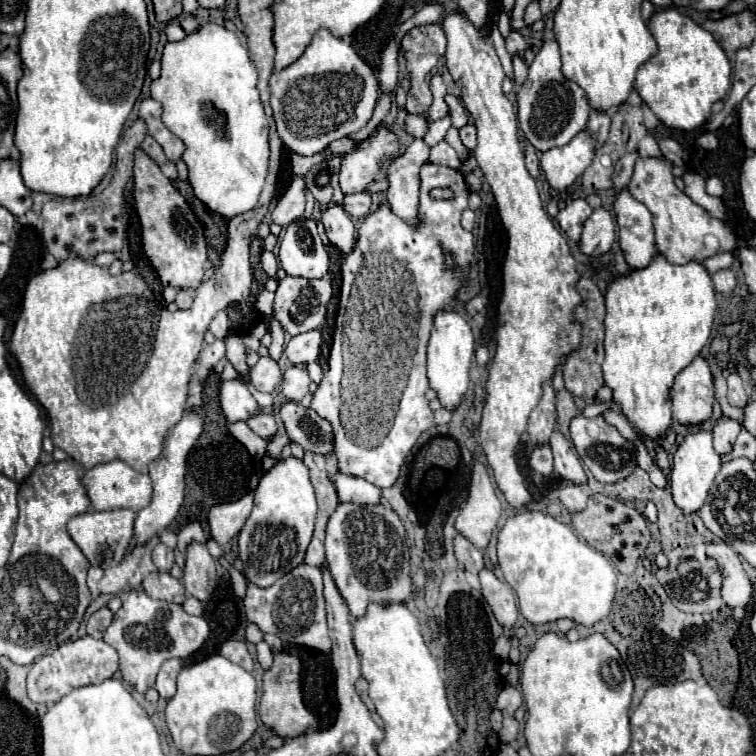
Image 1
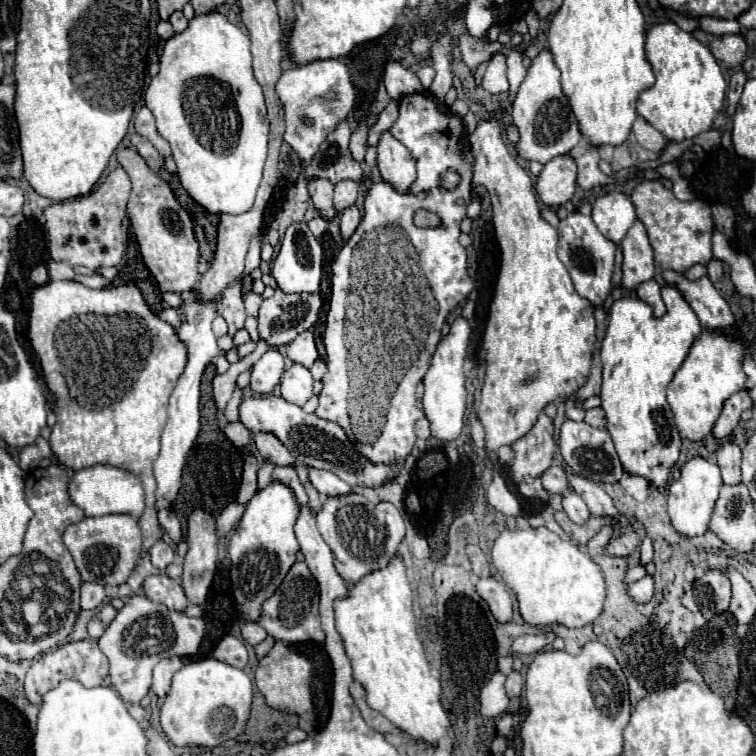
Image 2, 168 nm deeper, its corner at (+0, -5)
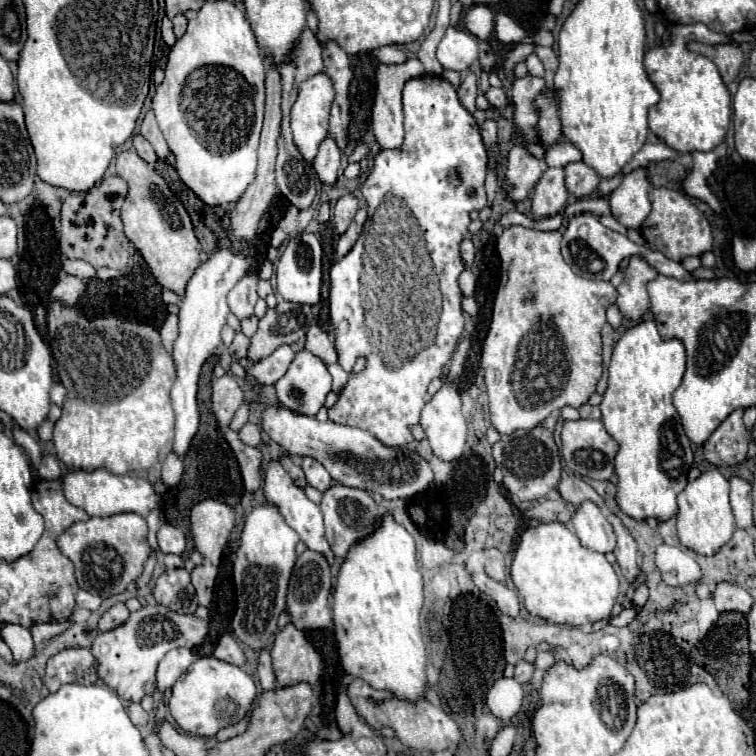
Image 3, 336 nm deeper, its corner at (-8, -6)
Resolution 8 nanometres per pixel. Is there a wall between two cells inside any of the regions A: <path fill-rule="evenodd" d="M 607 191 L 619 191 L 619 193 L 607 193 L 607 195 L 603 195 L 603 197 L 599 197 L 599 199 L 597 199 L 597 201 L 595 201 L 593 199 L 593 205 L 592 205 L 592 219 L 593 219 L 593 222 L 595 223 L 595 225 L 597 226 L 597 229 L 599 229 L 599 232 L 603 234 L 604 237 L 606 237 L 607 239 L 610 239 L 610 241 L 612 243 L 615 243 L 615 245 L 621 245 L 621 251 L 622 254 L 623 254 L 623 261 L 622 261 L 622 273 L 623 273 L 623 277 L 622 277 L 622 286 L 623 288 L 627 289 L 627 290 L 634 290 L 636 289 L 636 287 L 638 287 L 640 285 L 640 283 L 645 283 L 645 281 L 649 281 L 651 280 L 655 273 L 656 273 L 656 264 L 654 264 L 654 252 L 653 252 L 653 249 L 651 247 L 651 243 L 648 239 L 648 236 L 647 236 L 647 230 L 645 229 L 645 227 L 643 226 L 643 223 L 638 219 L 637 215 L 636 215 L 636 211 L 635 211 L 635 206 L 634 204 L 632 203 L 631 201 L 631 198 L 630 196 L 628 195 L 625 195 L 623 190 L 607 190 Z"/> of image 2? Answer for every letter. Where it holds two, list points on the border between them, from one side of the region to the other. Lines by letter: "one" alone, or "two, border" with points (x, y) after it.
A: two, border (637, 217), (627, 229), (620, 243)

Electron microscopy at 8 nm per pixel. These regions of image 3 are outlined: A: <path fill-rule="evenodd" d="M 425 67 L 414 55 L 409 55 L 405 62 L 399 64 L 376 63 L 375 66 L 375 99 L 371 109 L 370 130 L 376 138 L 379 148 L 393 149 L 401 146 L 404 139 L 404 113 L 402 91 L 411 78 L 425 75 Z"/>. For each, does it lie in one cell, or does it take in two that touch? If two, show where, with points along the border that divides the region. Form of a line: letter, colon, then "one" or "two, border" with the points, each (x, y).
A: one

